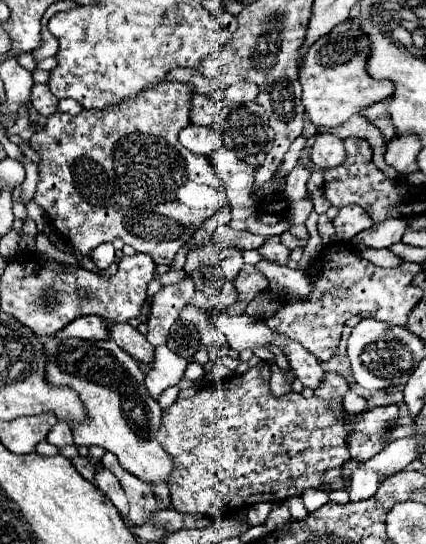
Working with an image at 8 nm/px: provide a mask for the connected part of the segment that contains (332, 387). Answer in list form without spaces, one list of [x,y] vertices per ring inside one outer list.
[[[325,371],[325,381],[321,381],[321,385],[315,389],[315,397],[321,399],[337,399],[343,397],[345,393],[347,393],[347,383],[335,371]]]

